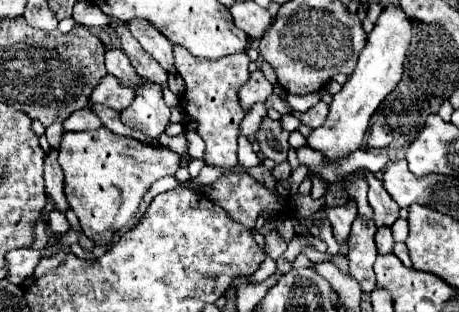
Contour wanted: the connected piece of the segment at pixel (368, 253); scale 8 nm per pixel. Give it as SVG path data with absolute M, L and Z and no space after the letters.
M360 216L352 224L352 232L348 238L348 270L354 280L362 286L364 292L374 290L374 260L376 260L376 244L374 244L374 222L364 222Z

